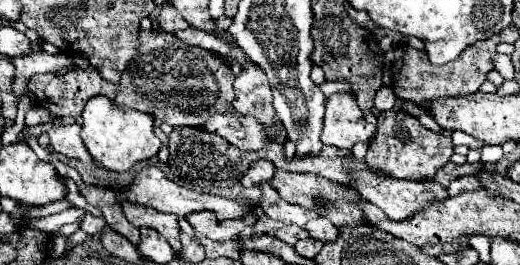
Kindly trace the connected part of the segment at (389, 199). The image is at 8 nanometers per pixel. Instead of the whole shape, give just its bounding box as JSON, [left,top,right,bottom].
[344,158,448,220]

